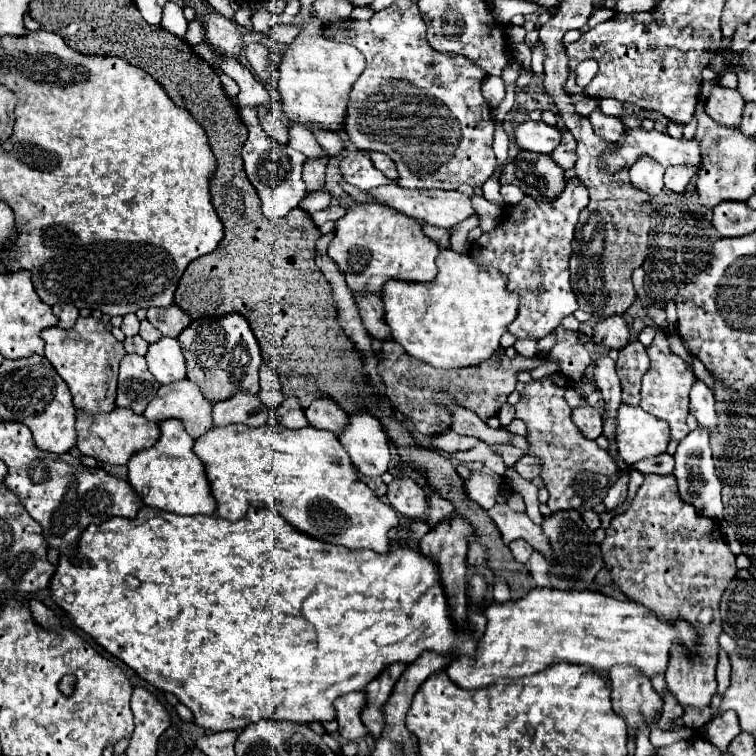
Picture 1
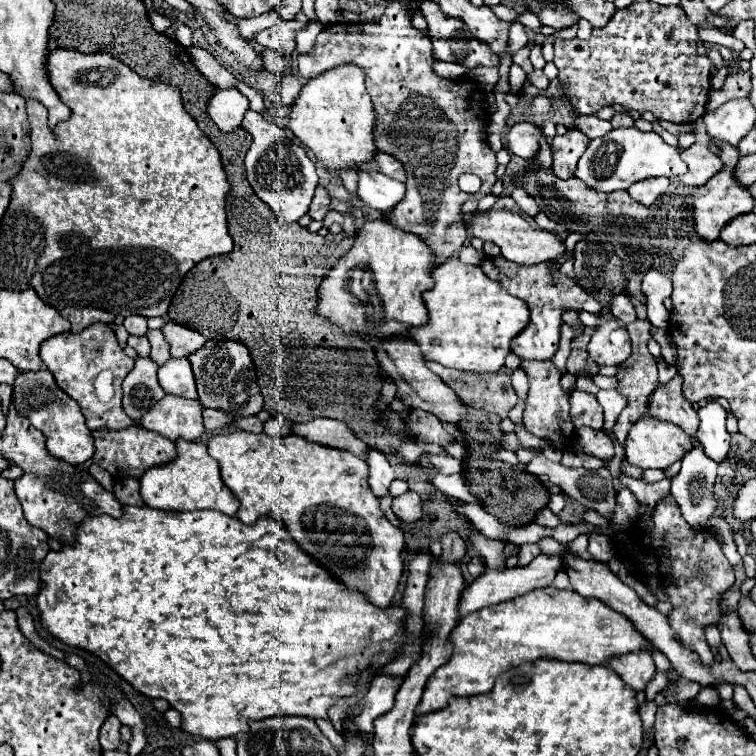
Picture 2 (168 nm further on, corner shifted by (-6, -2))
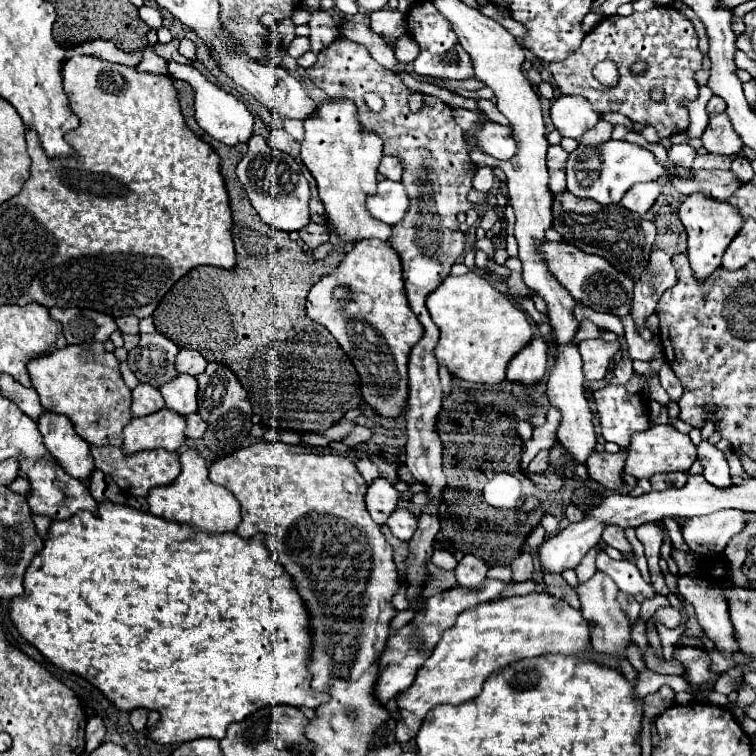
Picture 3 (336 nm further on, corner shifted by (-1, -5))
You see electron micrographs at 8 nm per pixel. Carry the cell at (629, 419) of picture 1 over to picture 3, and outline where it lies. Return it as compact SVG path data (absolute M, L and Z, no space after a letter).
M655 425L631 437L631 443L627 447L625 473L637 479L649 479L651 475L665 471L689 471L695 459L697 459L697 447L693 445L689 435L679 433L673 425Z

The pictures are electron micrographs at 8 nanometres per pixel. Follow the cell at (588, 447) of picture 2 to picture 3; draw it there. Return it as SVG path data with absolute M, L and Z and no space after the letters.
M593 451L589 457L587 457L587 471L589 471L589 477L597 483L601 483L605 489L621 489L623 487L623 481L621 481L621 471L623 471L623 465L625 465L625 453L599 453L599 451Z

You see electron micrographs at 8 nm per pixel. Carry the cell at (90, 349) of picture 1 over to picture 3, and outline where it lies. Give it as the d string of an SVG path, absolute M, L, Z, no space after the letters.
M97 343L95 347L65 345L59 351L31 359L31 363L27 363L27 371L31 375L33 389L41 397L43 409L67 415L87 443L97 447L119 447L123 443L123 427L133 419L129 411L131 389L121 377L117 357L105 351L103 343Z

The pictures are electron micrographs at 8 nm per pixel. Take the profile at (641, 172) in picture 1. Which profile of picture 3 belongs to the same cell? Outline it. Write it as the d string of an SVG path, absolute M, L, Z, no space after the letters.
M651 181L651 183L637 183L635 187L631 187L631 191L627 191L621 199L621 205L627 207L629 211L643 215L657 199L657 195L661 193L659 183Z

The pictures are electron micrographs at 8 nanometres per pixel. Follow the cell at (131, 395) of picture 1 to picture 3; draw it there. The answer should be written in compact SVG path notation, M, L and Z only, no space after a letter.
M139 383L133 389L133 403L131 403L133 417L145 417L145 415L155 413L163 407L165 407L165 403L163 403L159 389L151 387L149 383Z

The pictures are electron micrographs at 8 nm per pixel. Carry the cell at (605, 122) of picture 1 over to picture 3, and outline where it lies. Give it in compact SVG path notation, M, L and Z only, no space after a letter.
M559 95L551 105L551 121L563 137L579 139L595 127L599 115L591 109L587 99L579 95Z

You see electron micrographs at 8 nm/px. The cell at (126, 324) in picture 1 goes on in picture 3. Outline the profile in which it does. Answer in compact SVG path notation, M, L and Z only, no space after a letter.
M129 315L129 317L119 317L117 319L117 327L121 333L131 333L131 335L139 335L139 319Z

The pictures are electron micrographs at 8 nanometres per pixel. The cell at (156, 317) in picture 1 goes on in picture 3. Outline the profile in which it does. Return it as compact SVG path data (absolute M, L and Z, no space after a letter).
M179 349L179 355L175 359L175 367L181 373L189 373L189 375L199 375L205 371L207 361L203 359L203 355L195 349Z

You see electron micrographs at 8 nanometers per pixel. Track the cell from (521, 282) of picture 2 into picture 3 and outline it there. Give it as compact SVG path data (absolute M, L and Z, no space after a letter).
M541 335L533 337L507 365L507 379L523 385L541 383L547 371L547 343Z

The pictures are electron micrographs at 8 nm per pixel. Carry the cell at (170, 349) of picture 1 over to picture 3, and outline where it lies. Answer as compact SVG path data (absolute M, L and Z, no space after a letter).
M175 375L171 383L163 385L161 395L165 399L165 405L181 415L189 415L197 411L197 381L191 375Z

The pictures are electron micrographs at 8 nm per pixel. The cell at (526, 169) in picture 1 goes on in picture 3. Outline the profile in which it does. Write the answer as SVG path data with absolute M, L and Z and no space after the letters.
M569 191L553 195L553 225L557 233L561 233L563 241L579 247L585 253L595 253L605 257L617 271L631 275L631 279L639 279L643 269L647 267L647 259L655 241L655 225L651 221L641 219L639 215L623 209L621 205L607 207L601 203L593 203L593 199L579 199Z

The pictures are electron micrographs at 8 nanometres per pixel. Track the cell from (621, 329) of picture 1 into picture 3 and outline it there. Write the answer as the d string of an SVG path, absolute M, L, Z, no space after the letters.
M601 337L587 339L579 343L579 353L583 357L583 373L587 381L599 381L609 369L609 361L619 349L619 341L605 341Z

